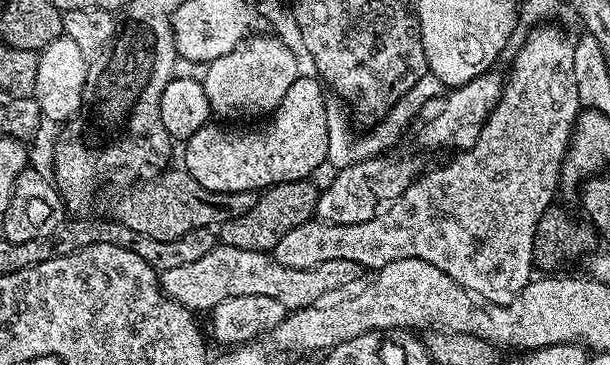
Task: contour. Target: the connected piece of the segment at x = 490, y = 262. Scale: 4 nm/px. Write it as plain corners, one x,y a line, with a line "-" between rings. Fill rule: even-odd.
544,23
531,30
528,38
525,39
524,46
520,49
520,53
509,65
509,70
511,70
511,74
509,72
506,74
501,99
497,103
497,107
493,107
489,119
483,125
477,143
473,143
473,147
456,152
452,156
455,157
452,161
447,161
444,165
429,170
428,173
420,172
405,191
405,195
401,195
401,199
397,199
397,203
393,203
393,207
389,207
389,211
385,211
385,215
377,215
377,219
369,219
369,223
331,225
328,221
312,219
301,223
301,227
293,227
293,231
284,235
273,250
275,261
281,263
281,267
308,269
309,267
317,267
321,263
329,263
333,259
343,259
357,263
364,270
378,271
382,265
388,265
397,259
425,259
425,263
433,263
433,267
441,267
441,271
445,271
449,275
449,279
453,279
469,291
479,293
489,303
504,305
517,299
517,295
521,295
523,288
533,280
533,266
535,264
533,235
537,231
537,223
541,223
541,215
545,215
545,211
552,208
554,201
551,200
555,197
555,189
557,193
560,188
559,172
563,166
563,157
567,154
567,144
571,138
575,120
579,118
581,106
577,95
577,78
573,76
572,38
570,36
567,38
561,30
554,29
551,23

